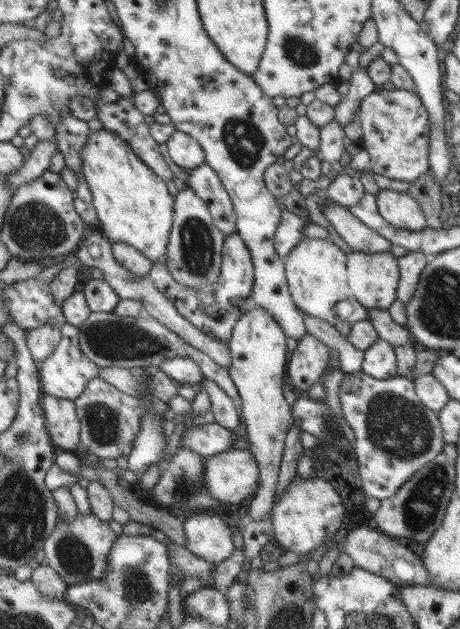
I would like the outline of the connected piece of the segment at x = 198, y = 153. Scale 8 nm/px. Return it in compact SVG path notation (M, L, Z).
M176 130L166 142L169 157L179 167L194 169L205 163L205 154L198 141L184 132Z

